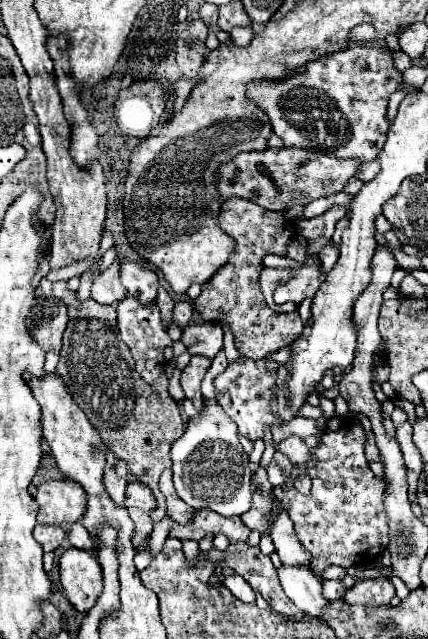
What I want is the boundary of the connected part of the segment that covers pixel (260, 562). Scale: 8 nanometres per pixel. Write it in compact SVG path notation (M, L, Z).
M238 542L238 544L230 544L224 552L220 552L220 550L214 548L214 546L212 546L208 552L202 552L202 550L198 548L198 558L196 558L196 560L188 560L190 568L194 568L194 566L198 566L198 564L206 564L206 562L212 562L214 568L226 568L226 566L232 568L232 570L234 570L236 574L240 574L256 592L260 592L260 594L264 596L264 600L270 604L270 608L272 608L274 612L280 612L282 616L286 616L286 618L290 618L290 620L300 620L300 618L304 618L304 614L302 614L298 608L294 608L294 604L290 604L290 600L286 600L286 594L282 592L282 586L280 586L280 580L278 580L278 576L276 576L276 568L274 568L270 556L264 556L258 546L250 548L246 542Z

